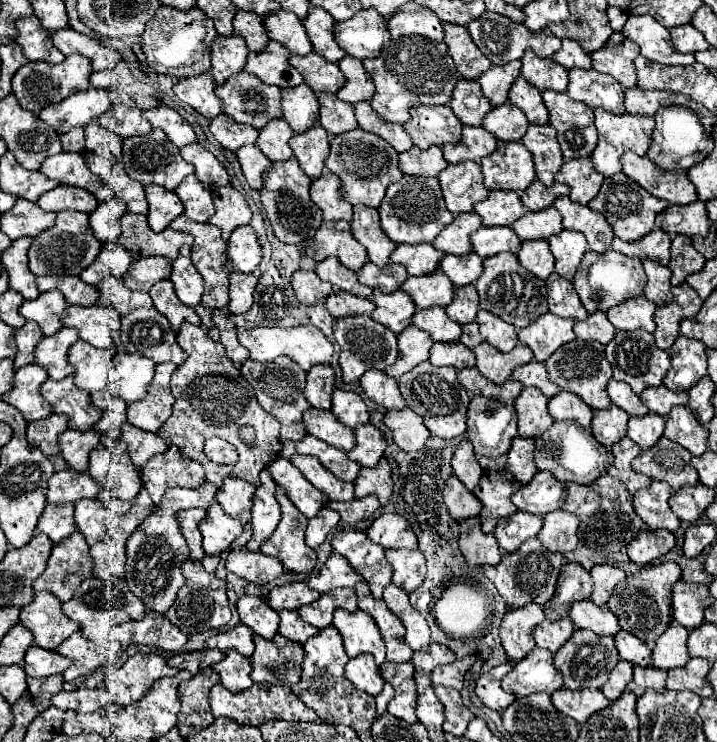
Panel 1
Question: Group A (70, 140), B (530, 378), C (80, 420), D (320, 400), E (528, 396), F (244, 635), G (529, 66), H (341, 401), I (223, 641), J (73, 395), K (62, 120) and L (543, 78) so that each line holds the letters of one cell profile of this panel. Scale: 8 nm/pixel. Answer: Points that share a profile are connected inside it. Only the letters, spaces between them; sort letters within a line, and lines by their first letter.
A
B
C J
D
E
F I
G L
H
K

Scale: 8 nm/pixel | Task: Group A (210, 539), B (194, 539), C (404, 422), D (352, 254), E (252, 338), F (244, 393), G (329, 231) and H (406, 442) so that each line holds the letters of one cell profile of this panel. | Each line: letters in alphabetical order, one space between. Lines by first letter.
A
B
C H
D G
E
F

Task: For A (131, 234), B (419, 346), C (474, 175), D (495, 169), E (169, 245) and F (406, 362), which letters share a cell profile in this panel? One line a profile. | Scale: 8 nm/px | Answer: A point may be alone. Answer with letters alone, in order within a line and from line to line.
A E
B F
C
D

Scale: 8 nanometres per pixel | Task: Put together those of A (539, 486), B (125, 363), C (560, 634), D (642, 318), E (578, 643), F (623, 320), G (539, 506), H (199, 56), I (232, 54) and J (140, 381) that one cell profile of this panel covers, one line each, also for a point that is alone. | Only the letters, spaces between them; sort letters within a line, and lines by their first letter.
A G
B J
C
D F
E
H
I

